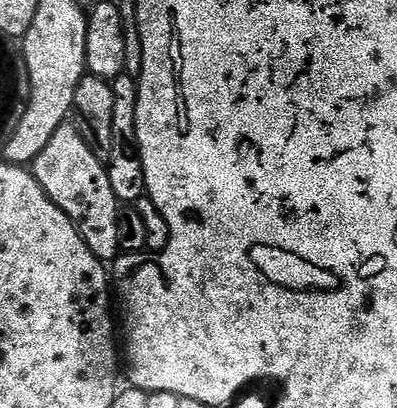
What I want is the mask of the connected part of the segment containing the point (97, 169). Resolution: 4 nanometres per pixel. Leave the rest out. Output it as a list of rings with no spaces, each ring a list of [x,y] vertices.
[[[76,125],[59,127],[47,148],[43,148],[43,152],[39,152],[37,159],[31,163],[31,173],[49,199],[69,217],[71,224],[75,224],[79,236],[83,236],[93,255],[106,264],[116,262],[122,253],[117,223],[119,203],[115,192],[111,192],[106,163],[99,161],[95,152],[87,148],[87,140],[83,140]]]

